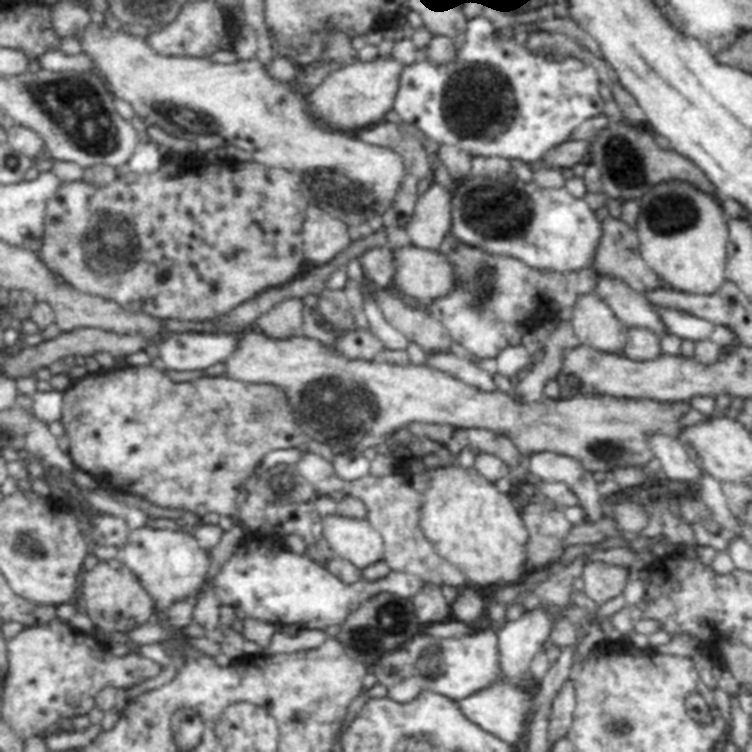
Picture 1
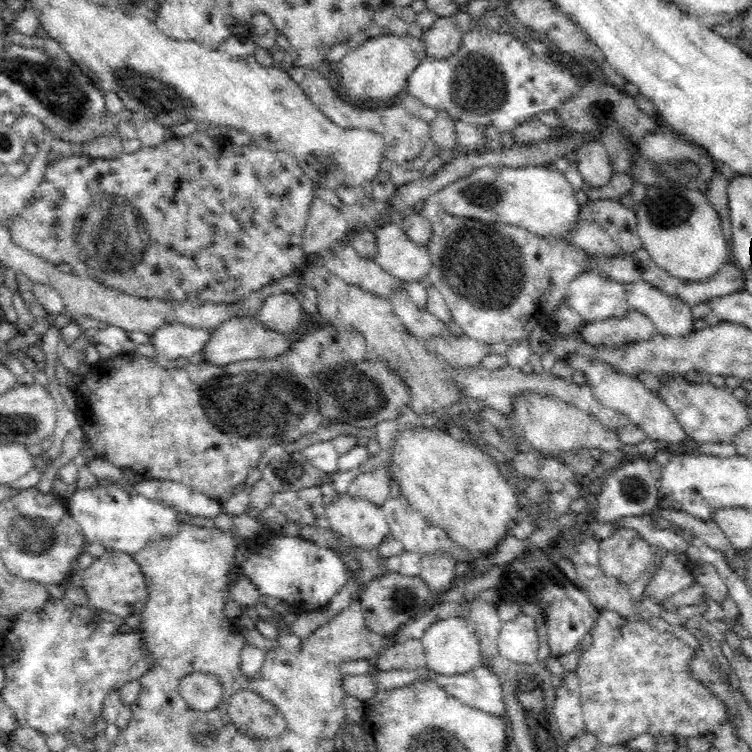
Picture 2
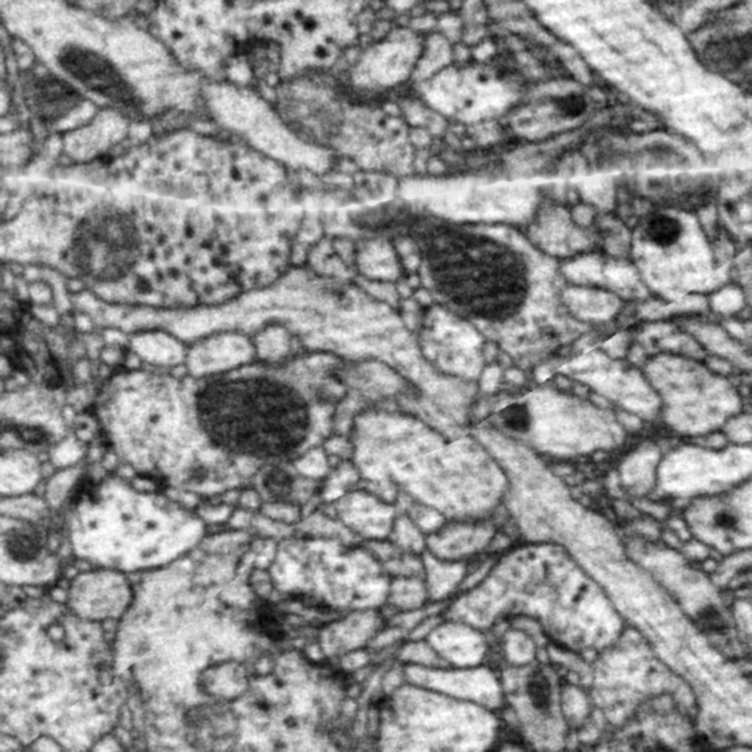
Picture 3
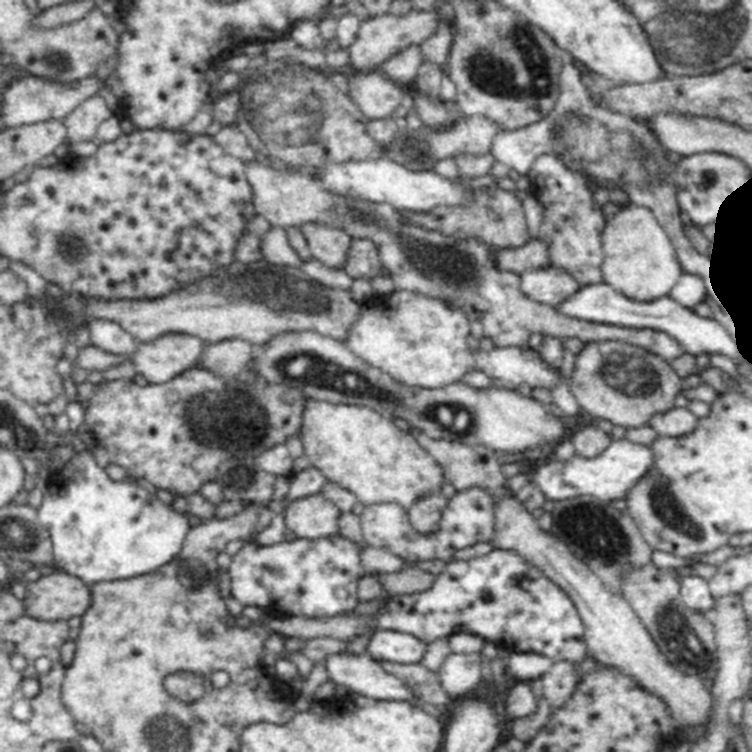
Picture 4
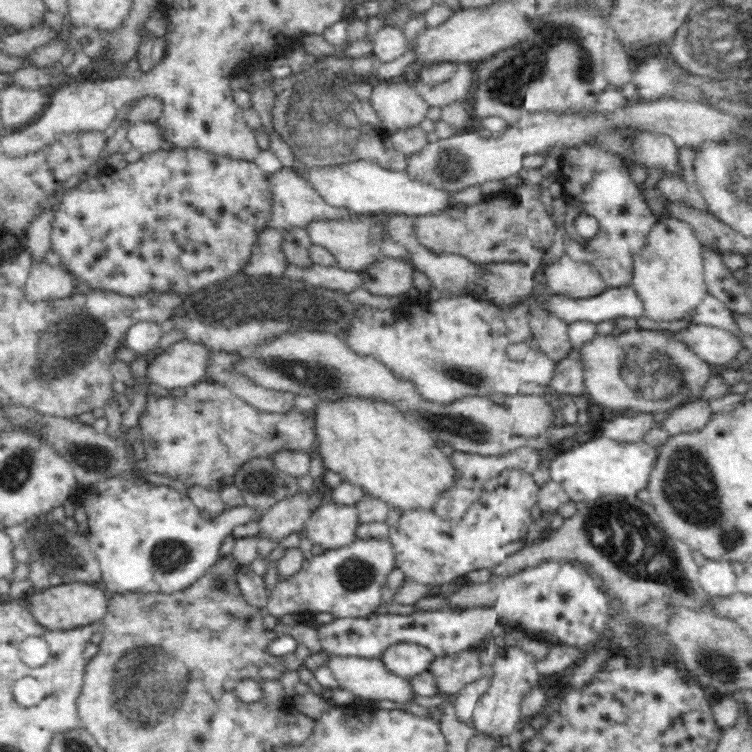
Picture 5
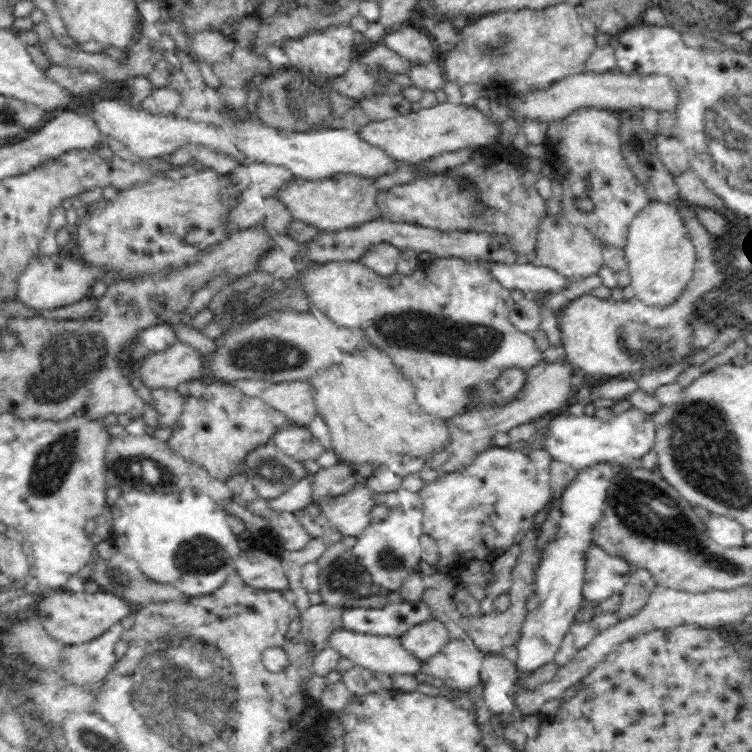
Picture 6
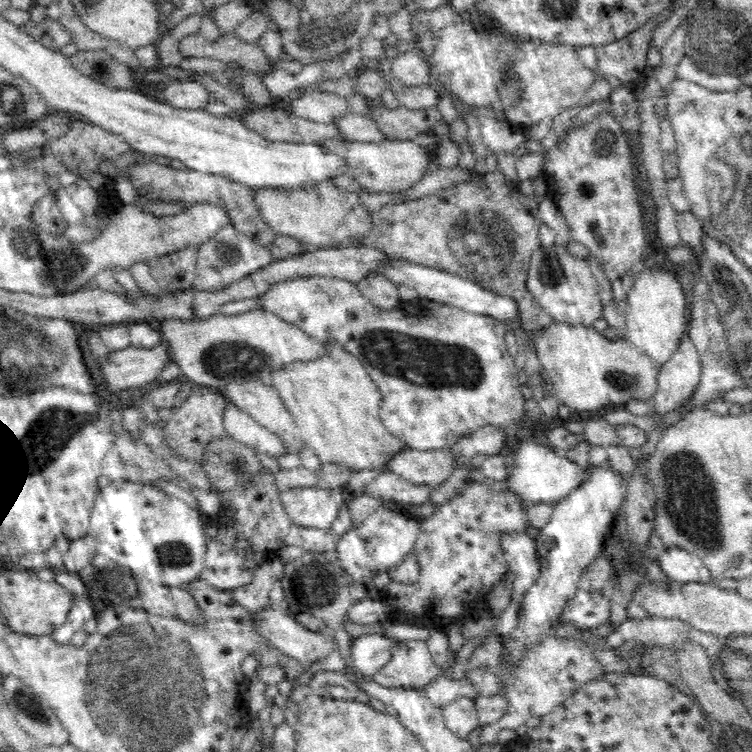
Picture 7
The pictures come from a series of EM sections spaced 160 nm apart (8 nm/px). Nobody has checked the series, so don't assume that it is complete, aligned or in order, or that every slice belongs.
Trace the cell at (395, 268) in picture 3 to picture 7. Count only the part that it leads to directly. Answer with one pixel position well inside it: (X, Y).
(322, 215)

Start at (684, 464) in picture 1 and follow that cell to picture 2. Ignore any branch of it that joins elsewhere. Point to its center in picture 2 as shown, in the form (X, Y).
(629, 396)

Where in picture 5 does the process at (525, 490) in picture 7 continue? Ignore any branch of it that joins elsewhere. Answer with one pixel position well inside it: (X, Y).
(598, 468)

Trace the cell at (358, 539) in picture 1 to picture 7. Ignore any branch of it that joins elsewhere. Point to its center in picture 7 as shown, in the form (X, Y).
(309, 508)

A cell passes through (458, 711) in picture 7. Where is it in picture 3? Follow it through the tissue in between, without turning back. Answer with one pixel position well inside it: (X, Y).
(518, 648)

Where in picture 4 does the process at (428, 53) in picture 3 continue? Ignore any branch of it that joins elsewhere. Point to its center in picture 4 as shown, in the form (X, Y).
(401, 68)

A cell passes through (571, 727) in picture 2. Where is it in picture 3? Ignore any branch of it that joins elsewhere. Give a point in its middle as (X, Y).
(575, 703)

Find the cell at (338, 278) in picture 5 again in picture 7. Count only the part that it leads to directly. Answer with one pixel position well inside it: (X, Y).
(230, 257)

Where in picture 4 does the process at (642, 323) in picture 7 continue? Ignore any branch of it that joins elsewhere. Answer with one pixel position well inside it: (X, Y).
(639, 260)

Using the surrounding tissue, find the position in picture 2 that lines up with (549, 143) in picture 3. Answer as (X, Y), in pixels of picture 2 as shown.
(562, 137)

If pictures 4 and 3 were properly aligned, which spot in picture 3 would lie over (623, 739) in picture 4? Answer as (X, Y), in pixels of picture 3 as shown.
(663, 740)

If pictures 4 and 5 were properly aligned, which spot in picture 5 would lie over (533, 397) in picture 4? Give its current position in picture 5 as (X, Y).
(568, 393)

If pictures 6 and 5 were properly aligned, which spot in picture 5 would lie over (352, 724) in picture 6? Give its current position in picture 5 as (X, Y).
(311, 738)

